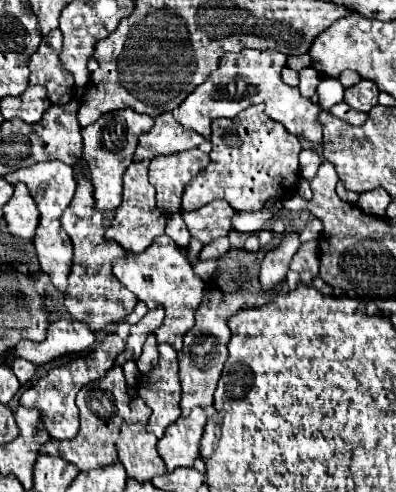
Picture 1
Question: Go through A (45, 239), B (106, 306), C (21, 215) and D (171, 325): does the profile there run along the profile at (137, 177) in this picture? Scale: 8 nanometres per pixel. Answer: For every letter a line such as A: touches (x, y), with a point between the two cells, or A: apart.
A: apart
B: touches (113, 240)
C: apart
D: touches (146, 248)

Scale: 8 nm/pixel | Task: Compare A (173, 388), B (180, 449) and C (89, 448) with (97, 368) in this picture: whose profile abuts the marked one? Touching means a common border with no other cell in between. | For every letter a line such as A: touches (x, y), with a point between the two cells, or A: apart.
A: apart
B: apart
C: touches (78, 408)

